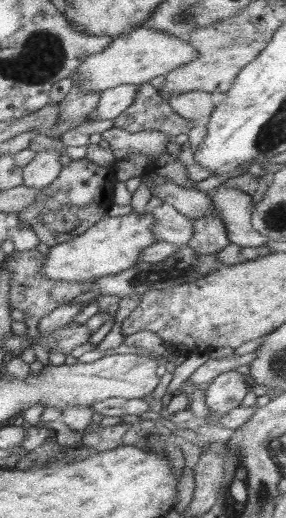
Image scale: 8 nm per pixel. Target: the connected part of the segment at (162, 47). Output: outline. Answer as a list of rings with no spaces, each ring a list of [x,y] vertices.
[[[138,26],[124,35],[116,36],[104,50],[91,54],[83,59],[82,64],[74,71],[72,80],[81,86],[83,91],[101,93],[120,85],[141,85],[152,78],[164,77],[172,70],[192,62],[199,57],[199,52],[185,40],[154,30]]]

